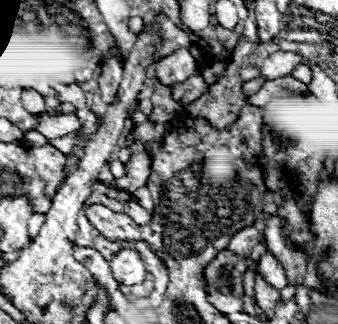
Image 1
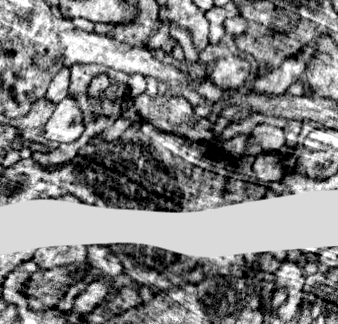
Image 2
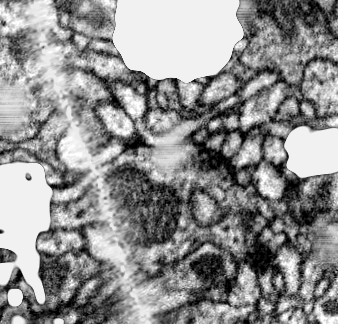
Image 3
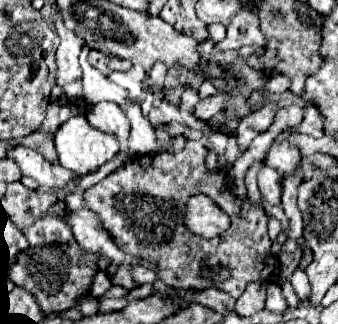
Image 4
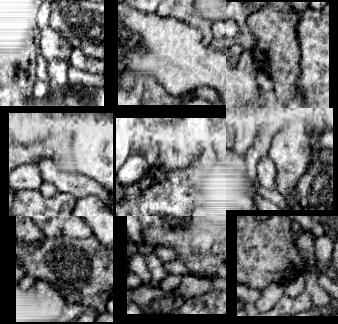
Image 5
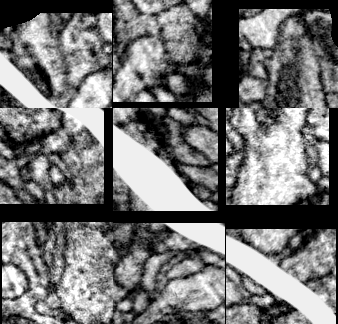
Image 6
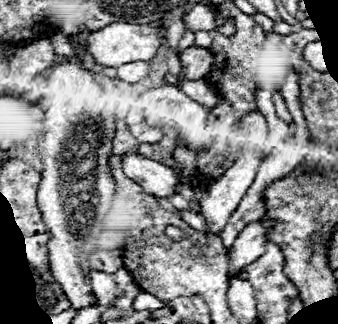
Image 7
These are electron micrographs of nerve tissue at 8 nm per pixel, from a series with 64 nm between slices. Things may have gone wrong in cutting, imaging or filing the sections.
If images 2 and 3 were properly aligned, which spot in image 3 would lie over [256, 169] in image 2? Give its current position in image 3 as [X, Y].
[255, 182]

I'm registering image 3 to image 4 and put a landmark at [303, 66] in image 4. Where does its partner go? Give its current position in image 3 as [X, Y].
[300, 59]

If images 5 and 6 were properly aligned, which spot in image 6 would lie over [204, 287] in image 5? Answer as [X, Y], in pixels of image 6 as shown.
[43, 234]

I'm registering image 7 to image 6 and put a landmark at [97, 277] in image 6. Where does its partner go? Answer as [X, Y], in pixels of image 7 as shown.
[227, 63]

